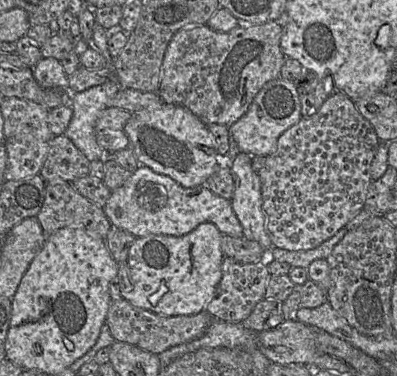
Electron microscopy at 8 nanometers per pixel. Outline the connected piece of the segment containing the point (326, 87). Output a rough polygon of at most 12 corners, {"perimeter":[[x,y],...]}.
{"perimeter":[[306,69],[297,81],[302,117],[314,115],[334,93],[323,82]]}

